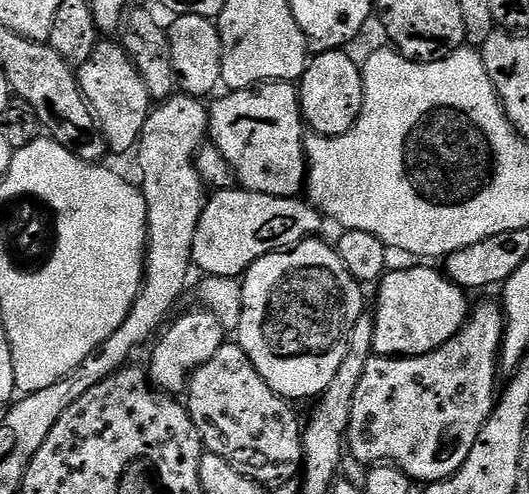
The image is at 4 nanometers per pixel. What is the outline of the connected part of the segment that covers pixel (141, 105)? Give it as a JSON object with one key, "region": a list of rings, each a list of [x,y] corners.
{"region":[[[99,41],[88,60],[77,68],[76,74],[82,96],[94,112],[107,148],[118,155],[125,151],[133,152],[142,138],[142,130],[152,110],[152,100],[148,97],[148,89],[144,89],[144,81],[140,81],[140,73],[130,60],[126,48],[118,41]]]}

